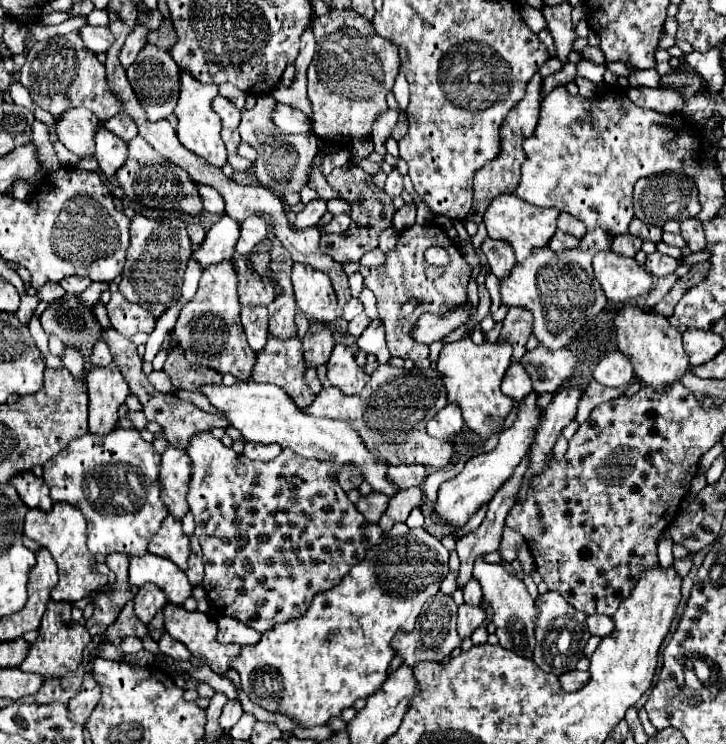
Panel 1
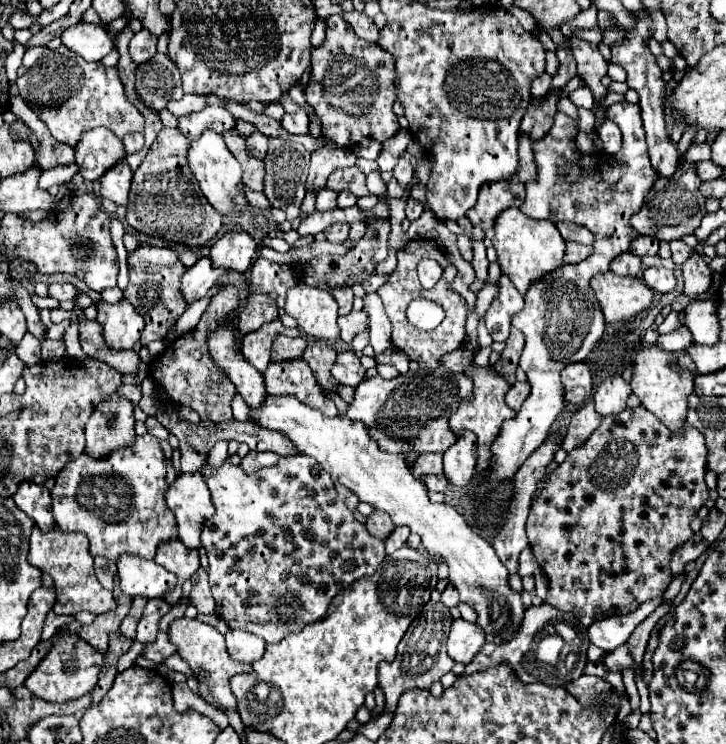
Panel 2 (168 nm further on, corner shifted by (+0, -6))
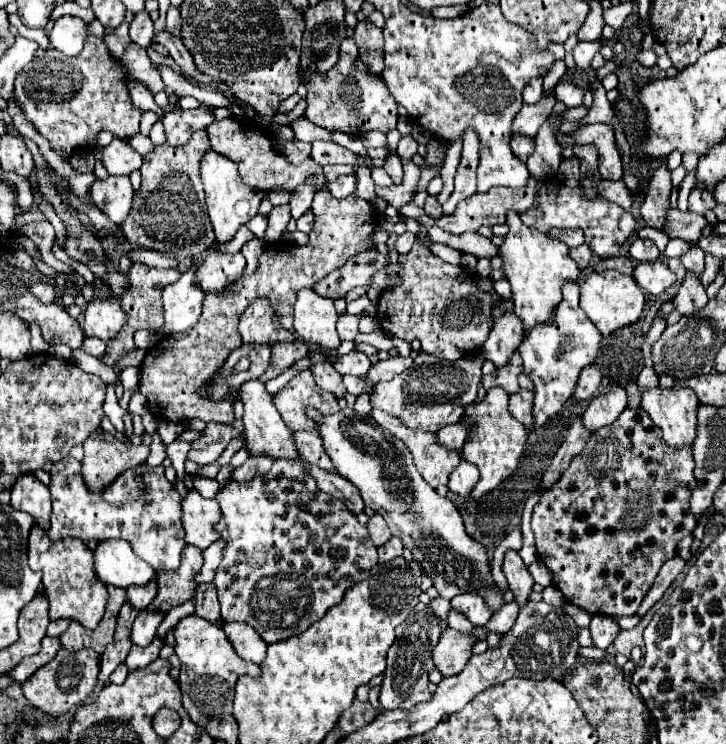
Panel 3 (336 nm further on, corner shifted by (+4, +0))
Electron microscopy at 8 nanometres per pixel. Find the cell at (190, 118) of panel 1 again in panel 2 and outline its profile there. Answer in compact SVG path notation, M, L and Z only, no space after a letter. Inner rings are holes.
M204 131L202 137L194 143L190 143L188 151L188 161L194 177L200 183L200 189L208 203L222 215L222 217L238 217L244 215L248 209L248 199L244 195L244 185L242 183L242 167L240 163L232 157L228 147L222 141L220 133L214 131Z

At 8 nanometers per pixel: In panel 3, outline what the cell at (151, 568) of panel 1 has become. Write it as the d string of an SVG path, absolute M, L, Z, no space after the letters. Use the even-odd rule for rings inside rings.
M110 539L106 543L98 543L94 551L96 575L102 583L114 587L130 587L130 585L146 585L154 579L154 569L134 555L128 543L118 539Z

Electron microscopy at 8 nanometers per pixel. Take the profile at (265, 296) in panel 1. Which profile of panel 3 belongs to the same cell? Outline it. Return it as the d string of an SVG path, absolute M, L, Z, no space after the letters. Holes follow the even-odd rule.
M258 297L240 317L240 335L244 343L276 343L294 339L292 331L286 331L272 309L270 299Z

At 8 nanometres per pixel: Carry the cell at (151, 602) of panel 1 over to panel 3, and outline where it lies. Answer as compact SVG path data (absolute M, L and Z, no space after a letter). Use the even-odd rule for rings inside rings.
M142 609L134 621L134 627L132 627L132 635L130 635L132 643L138 647L150 645L152 639L156 637L156 629L162 623L162 619L164 619L164 613L160 613L160 611Z

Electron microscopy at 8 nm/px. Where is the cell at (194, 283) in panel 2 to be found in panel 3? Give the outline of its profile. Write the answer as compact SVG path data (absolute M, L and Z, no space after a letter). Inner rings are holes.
M190 267L182 277L162 291L164 333L182 333L198 321L204 293L196 283L196 269Z

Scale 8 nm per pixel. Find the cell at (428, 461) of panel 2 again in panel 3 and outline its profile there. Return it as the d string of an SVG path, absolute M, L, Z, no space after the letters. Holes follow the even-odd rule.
M458 421L458 423L442 429L442 431L436 433L436 435L438 435L436 441L438 441L440 445L452 447L452 449L460 451L460 449L462 449L462 443L464 443L464 437L466 437L466 431L462 431L462 421Z

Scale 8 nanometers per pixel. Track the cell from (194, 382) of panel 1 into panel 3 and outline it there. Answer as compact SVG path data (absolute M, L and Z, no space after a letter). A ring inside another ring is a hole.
M326 189L318 191L312 201L314 211L314 227L309 233L306 246L288 245L284 241L276 241L264 249L260 255L260 265L254 275L246 279L238 279L222 293L206 293L202 315L194 327L184 333L172 333L160 339L148 353L140 367L140 393L148 399L150 411L156 419L168 421L184 421L184 419L202 419L202 421L220 421L220 423L234 423L234 401L200 401L202 389L206 383L220 373L222 365L226 363L230 351L242 345L238 333L238 319L242 311L256 299L268 297L272 307L284 325L284 329L292 329L292 307L294 295L298 289L314 287L318 279L328 275L330 271L342 267L352 255L358 251L366 251L374 247L372 233L366 231L350 231L348 225L356 223L352 219L350 207L344 209L342 215L342 199L334 199Z

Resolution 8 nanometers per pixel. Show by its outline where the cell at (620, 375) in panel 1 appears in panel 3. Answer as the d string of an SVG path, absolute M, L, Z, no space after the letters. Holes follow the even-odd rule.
M616 385L606 395L594 397L590 401L590 405L586 407L586 411L582 415L584 425L590 431L596 431L598 427L610 425L610 423L614 423L614 419L618 419L618 415L626 409L626 405L628 405L628 395L626 395L624 387Z

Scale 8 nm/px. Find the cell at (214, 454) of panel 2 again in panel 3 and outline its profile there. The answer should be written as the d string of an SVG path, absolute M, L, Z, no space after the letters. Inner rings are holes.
M198 477L198 479L194 481L194 489L196 489L196 491L200 491L200 493L204 493L206 497L214 497L214 495L216 495L216 491L220 489L220 483L218 483L216 479Z

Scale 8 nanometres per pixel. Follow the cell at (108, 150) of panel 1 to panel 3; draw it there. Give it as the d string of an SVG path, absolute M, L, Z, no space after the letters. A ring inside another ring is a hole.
M110 175L106 181L96 181L90 193L92 193L94 205L104 215L108 215L110 221L120 225L122 219L126 219L132 205L132 195L134 195L128 175L118 175L118 177Z

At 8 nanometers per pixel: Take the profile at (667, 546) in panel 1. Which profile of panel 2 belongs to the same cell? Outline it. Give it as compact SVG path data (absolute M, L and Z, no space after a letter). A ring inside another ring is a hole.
M656 597L652 601L642 603L634 613L622 615L622 617L606 617L596 621L594 625L588 627L588 637L594 645L598 645L600 649L614 651L618 645L626 643L630 633L636 629L638 623L642 623L658 605L662 603L662 597Z

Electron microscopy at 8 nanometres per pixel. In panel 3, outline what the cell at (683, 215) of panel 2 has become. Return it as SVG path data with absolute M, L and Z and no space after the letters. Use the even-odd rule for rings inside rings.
M668 207L664 233L670 237L680 237L688 243L698 241L702 227L706 225L706 217L694 211L680 211L678 207Z

